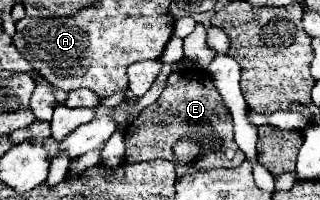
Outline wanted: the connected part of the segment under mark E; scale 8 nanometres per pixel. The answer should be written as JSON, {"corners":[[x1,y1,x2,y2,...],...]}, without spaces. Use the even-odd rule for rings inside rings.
{"corners":[[198,69,172,72,168,77,168,85,158,97,158,101,146,107,140,113,138,121,124,131,124,141,126,141,126,161,138,163,138,161,150,161,158,157,170,159,176,165,178,177,182,177,184,173,192,169,202,169,202,167,232,167,234,169,246,161,244,153,234,141,232,115,228,107,224,105,210,75],[182,135,188,135,202,149,200,161,196,161,196,165,176,165,172,157,172,147]]}

